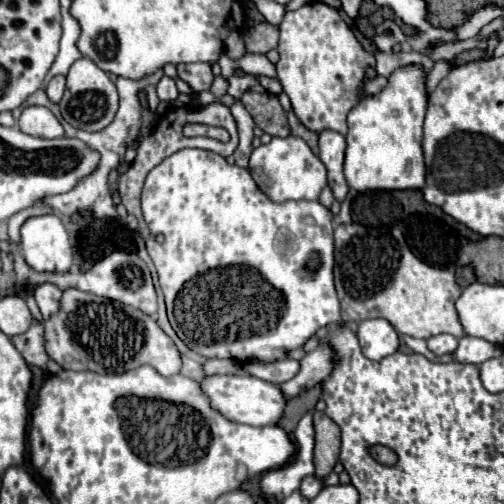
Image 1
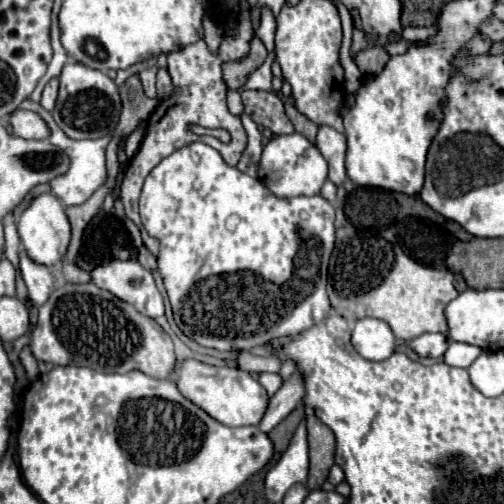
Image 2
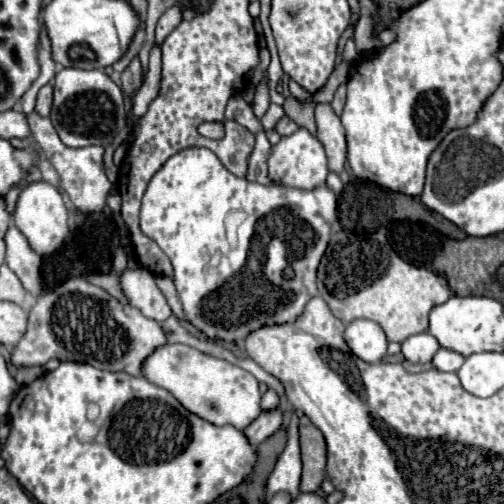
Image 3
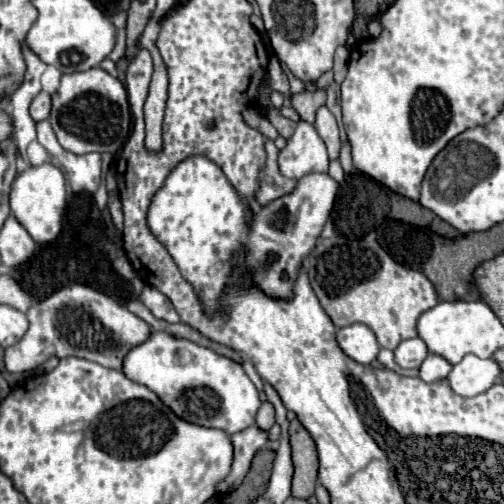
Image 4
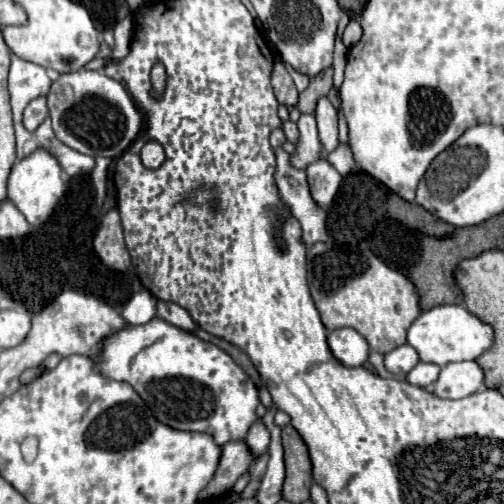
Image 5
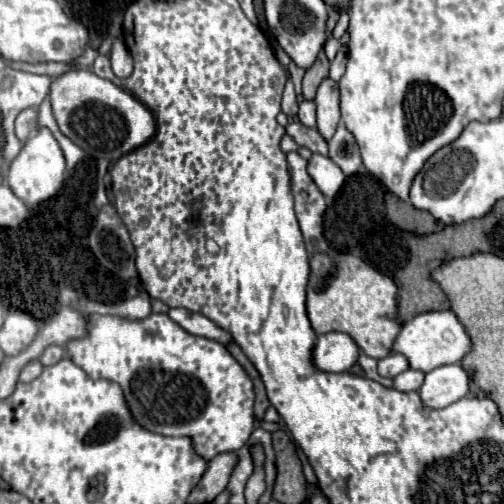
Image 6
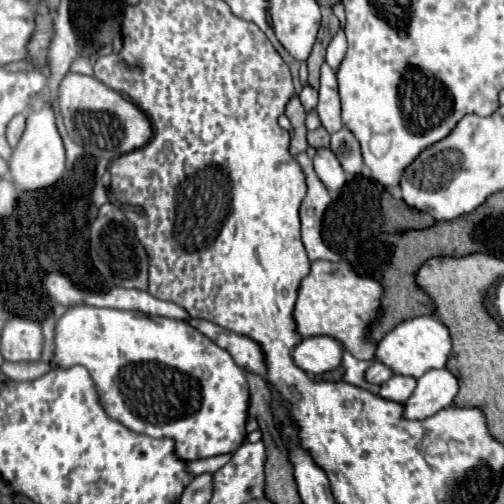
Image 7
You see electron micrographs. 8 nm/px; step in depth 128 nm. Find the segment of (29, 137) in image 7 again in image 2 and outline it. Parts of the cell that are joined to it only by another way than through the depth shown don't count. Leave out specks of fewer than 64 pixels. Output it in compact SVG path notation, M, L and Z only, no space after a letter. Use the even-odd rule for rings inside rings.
M40 194L22 212L18 220L18 234L30 260L36 260L36 264L44 264L44 266L56 264L66 254L70 242L70 222L66 218L64 206L56 200L54 194Z

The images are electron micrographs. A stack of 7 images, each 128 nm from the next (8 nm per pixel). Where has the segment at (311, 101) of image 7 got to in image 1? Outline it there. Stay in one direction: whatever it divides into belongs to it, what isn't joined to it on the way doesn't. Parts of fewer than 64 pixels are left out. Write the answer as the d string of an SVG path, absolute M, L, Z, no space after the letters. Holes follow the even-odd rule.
M296 136L272 138L270 144L262 144L252 150L248 172L252 174L258 188L272 202L288 200L318 200L322 188L326 186L326 166L318 156L312 154L310 146Z

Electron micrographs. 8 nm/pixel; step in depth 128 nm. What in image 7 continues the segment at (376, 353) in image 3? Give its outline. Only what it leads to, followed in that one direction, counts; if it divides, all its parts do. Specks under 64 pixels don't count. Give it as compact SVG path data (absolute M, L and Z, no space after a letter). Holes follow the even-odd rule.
M332 336L304 338L292 352L296 366L308 374L324 374L338 368L342 364L342 354L342 344Z

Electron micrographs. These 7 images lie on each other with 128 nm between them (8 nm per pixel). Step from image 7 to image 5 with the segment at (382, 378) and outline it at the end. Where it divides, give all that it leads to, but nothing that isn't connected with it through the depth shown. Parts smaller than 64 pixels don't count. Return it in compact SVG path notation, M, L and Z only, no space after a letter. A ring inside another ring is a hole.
M404 344L404 346L394 348L392 352L388 352L384 356L384 362L386 362L386 368L394 374L400 374L400 372L408 374L420 362L420 356L410 344Z

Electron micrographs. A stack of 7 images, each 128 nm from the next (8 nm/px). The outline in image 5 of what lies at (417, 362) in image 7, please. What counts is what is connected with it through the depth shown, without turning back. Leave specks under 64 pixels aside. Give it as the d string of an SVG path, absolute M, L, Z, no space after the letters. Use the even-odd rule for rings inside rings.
M444 304L434 306L416 318L416 322L408 330L408 344L418 350L420 360L444 366L450 362L476 360L494 344L494 330L468 308L460 304Z

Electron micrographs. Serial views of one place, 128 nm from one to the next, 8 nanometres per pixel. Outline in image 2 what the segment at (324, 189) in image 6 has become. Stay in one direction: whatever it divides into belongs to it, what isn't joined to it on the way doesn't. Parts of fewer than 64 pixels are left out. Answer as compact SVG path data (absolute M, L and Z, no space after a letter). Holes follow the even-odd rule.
M194 142L188 144L168 158L164 158L146 178L142 196L140 196L140 216L142 224L148 230L150 236L160 240L160 250L158 250L158 272L162 276L164 288L170 298L170 306L174 312L174 320L178 328L192 338L196 344L204 348L214 348L220 352L230 352L230 350L250 350L254 346L264 346L276 338L282 336L296 336L324 320L328 312L332 310L328 294L326 294L326 284L328 284L328 262L330 254L334 248L334 208L328 200L322 196L298 196L298 198L276 198L258 178L252 178L244 172L240 172L234 166L228 166L222 156L208 144L204 142Z

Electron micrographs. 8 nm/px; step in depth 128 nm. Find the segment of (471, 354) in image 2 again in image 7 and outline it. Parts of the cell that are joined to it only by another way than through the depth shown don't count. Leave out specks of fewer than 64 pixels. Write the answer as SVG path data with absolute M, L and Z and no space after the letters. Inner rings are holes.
M396 374L388 382L382 384L380 396L386 400L394 400L394 402L406 402L408 396L414 392L414 388L416 388L416 378Z

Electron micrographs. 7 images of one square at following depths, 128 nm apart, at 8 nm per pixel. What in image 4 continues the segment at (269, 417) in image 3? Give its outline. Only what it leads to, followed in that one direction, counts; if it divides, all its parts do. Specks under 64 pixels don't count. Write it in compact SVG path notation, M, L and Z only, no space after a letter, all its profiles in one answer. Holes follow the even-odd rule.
M254 424L254 426L248 426L244 432L232 434L232 444L234 444L234 464L228 478L218 484L220 492L230 492L236 486L240 486L240 482L244 480L250 468L254 454L268 444L268 432Z

